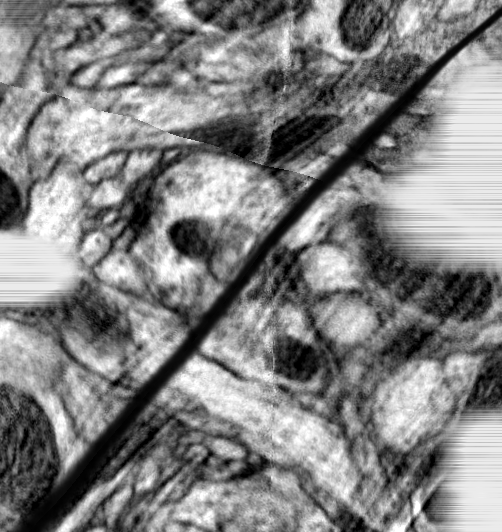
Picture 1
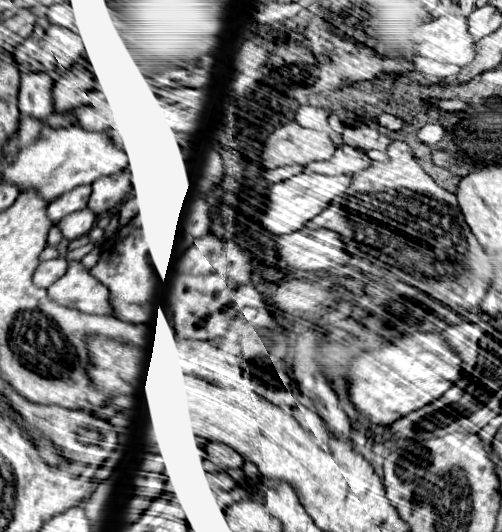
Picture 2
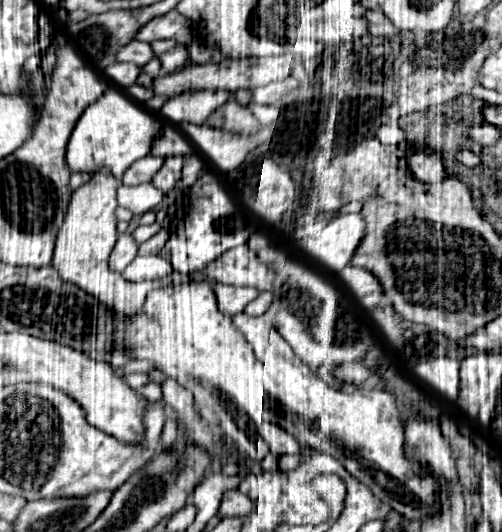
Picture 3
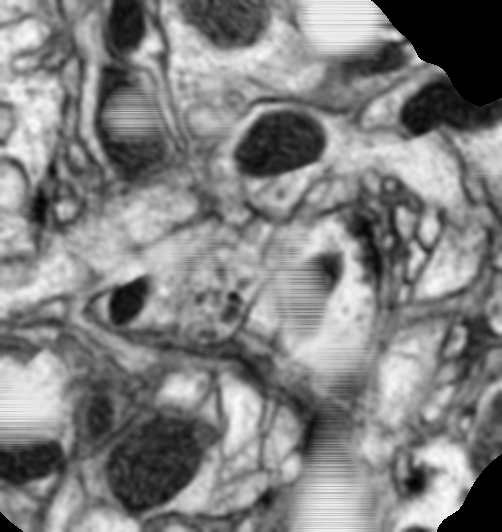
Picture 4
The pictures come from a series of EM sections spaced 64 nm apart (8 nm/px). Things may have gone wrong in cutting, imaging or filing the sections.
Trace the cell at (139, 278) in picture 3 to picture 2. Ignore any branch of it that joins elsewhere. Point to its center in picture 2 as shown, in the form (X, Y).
(78, 290)

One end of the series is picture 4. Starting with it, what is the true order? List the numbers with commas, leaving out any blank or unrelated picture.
4, 2, 1, 3

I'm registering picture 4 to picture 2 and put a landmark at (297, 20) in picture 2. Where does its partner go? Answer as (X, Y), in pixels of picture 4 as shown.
(377, 519)

